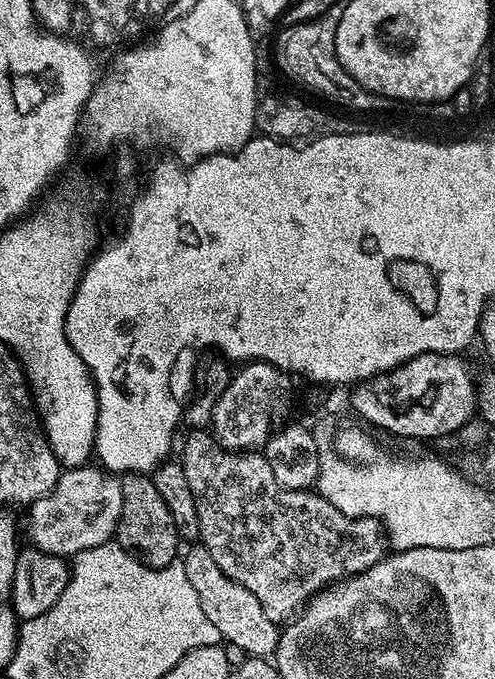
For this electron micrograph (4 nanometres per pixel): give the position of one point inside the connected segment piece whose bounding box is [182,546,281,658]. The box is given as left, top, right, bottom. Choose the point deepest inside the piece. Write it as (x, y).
(241, 622)

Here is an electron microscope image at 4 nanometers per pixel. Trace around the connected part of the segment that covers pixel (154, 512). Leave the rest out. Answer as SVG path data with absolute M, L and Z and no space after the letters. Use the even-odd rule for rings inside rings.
M130 472L119 477L122 486L122 514L118 518L115 543L122 545L135 560L142 562L147 568L169 568L177 563L176 547L182 544L176 534L176 527L170 518L170 510L166 502L162 502L162 494L154 486L151 475Z

